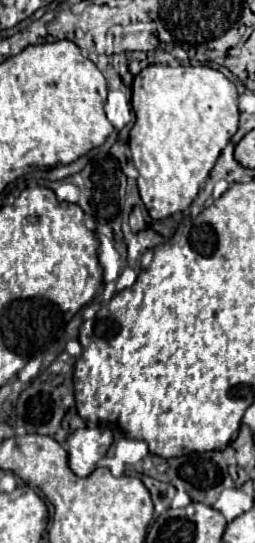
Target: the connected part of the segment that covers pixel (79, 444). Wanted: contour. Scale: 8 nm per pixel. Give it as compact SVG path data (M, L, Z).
M85 427L78 429L68 439L68 465L78 477L88 477L98 461L112 445L112 431L108 427Z

